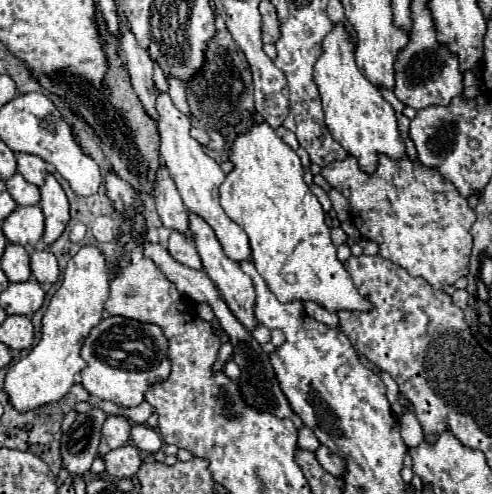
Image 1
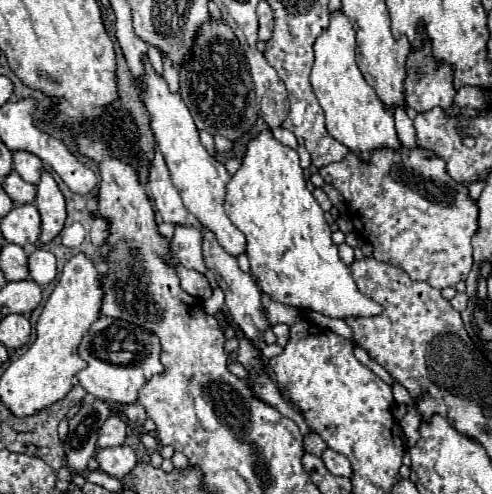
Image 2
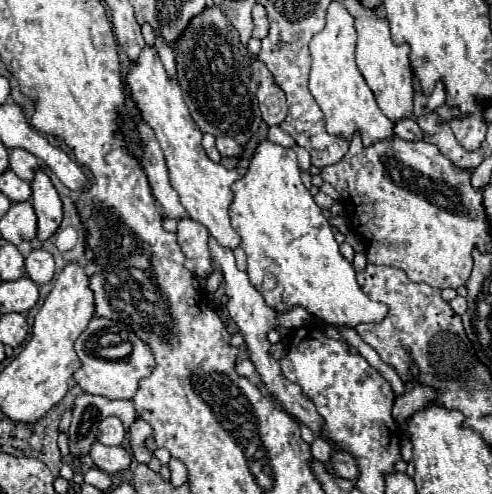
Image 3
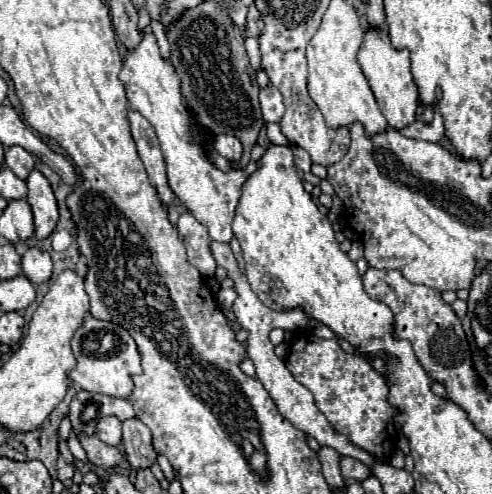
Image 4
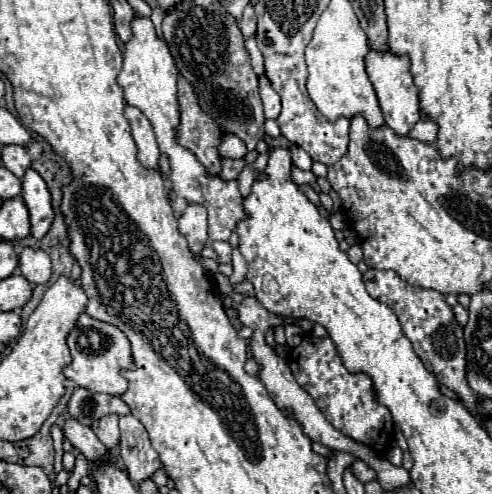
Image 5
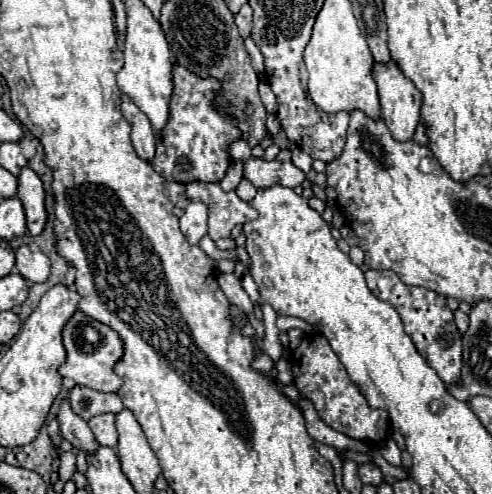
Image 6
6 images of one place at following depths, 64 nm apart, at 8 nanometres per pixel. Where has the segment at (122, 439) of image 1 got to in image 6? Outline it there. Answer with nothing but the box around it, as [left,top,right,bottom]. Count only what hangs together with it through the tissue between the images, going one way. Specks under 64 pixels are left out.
[88,414,118,448]

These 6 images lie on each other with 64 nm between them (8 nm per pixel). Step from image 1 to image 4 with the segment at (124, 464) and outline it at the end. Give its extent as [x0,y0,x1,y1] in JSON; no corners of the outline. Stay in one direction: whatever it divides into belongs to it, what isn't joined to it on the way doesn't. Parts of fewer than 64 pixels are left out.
[74,432,122,468]

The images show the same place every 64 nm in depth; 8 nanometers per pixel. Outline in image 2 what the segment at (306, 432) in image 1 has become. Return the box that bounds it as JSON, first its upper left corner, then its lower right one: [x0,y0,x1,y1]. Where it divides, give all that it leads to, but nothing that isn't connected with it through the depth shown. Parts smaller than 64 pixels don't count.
[304,432,328,456]

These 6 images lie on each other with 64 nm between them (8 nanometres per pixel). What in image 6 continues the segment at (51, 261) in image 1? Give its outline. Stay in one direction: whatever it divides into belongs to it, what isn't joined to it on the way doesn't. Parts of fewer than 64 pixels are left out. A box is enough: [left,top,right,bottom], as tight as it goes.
[16,246,50,282]

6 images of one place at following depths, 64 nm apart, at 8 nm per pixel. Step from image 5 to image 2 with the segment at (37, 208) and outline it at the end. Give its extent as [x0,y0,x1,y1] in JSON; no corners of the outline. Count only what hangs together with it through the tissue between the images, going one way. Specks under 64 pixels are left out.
[34,170,66,242]

